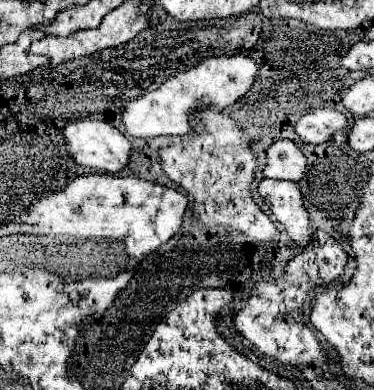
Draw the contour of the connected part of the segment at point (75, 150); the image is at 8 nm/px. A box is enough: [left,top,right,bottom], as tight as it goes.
[64,119,132,173]

